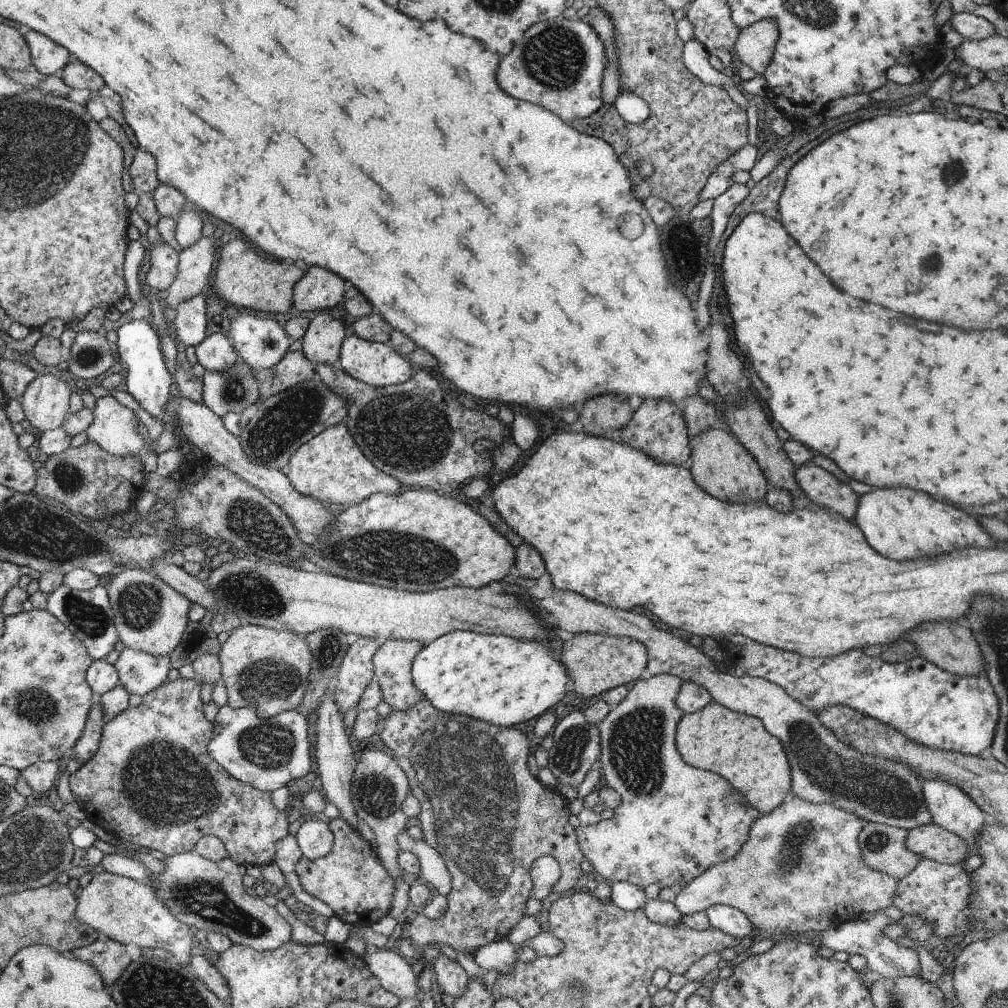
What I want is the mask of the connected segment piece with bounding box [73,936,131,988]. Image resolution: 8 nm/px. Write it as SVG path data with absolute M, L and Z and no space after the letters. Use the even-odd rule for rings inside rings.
M97 936L93 942L89 942L81 948L75 948L73 956L95 966L95 970L101 974L107 988L115 986L117 978L131 964L131 958L125 952L125 946L121 942L115 942L115 940L109 940L103 936Z

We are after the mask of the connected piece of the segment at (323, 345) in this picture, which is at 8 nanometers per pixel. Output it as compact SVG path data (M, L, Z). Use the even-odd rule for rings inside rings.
M321 310L321 314L315 312L301 336L303 356L311 362L311 366L317 362L337 366L337 350L345 338L343 330L343 322L333 318L327 310Z

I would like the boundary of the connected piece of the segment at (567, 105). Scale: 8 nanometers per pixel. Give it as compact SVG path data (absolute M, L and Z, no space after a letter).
M557 16L537 22L497 66L497 84L513 98L543 106L563 122L589 118L601 106L601 76L605 70L605 50L595 30L577 20Z

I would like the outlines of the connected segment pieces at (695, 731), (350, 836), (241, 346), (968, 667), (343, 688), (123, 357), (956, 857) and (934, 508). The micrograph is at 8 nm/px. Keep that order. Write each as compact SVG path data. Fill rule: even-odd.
M709 702L693 714L685 714L675 728L675 746L683 762L697 770L711 770L723 776L761 816L783 804L789 796L789 764L781 742L767 734L759 718L733 712L719 702Z
M337 818L329 822L329 830L333 834L331 850L315 862L307 862L305 858L299 860L299 886L309 896L327 904L341 920L353 926L371 926L379 916L389 914L395 882L383 870L375 848L371 848L371 844L361 838L357 828Z
M237 312L237 316L229 318L229 330L227 330L227 338L231 340L231 346L235 350L235 354L239 356L241 362L249 364L249 368L253 372L259 370L267 370L271 366L275 366L289 350L289 336L285 334L285 330L279 326L279 322L273 320L273 316L257 316L253 312Z
M937 622L937 624L929 624L929 626L921 626L921 630L913 630L913 634L909 634L909 638L917 644L917 650L921 652L921 656L933 664L937 664L941 670L947 670L949 674L957 676L957 678L979 678L985 670L985 660L969 632L969 628L961 626L961 624L949 624L949 622Z
M355 636L353 642L347 646L345 656L343 656L343 660L339 662L339 666L337 666L339 674L335 676L335 678L337 678L337 680L335 680L335 682L337 682L337 684L335 684L335 702L337 702L339 710L341 710L341 714L343 714L347 708L351 708L351 706L357 704L357 698L361 696L361 692L363 692L363 690L367 688L367 684L373 680L373 652L377 650L377 646L379 646L379 640L367 638L367 636Z
M119 302L113 306L113 314L115 316L125 316L125 324L117 328L117 342L115 342L115 350L119 354L119 360L123 364L123 380L125 380L125 386L127 386L127 394L131 398L135 398L139 402L139 408L147 410L149 414L157 416L163 424L165 420L161 418L159 414L159 406L165 402L167 398L167 392L169 388L173 386L171 384L171 374L169 370L165 368L165 358L163 358L163 348L161 348L161 340L151 324L151 320L145 320L145 318L131 318L131 308L135 304L133 302Z
M927 824L919 826L917 830L909 830L905 846L913 854L919 854L923 860L945 866L963 864L967 856L971 856L967 842L963 838L937 824Z
M879 488L859 496L853 520L861 528L867 544L881 556L893 560L911 560L963 546L993 546L991 538L973 518L949 504L935 502L925 492L909 488Z

